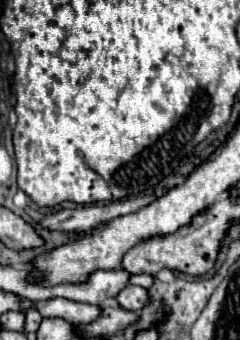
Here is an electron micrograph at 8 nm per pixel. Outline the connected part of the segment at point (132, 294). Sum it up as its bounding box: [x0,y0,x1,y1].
[118,286,150,310]

